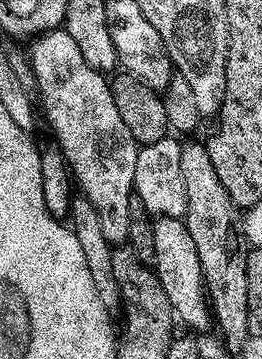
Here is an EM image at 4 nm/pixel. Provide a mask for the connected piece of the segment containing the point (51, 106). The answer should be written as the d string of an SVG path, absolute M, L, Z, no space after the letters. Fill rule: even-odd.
M62 29L49 31L35 40L36 45L30 58L32 72L36 78L34 87L38 92L38 103L44 106L44 115L48 118L48 127L72 170L72 179L80 186L79 194L94 205L98 211L98 218L102 221L102 233L106 233L106 241L113 245L120 245L128 238L130 229L130 197L134 194L134 164L138 162L140 147L130 137L130 129L126 129L126 121L122 121L118 114L118 105L114 105L112 88L109 80L90 65L86 65L86 57L78 50L74 37Z

